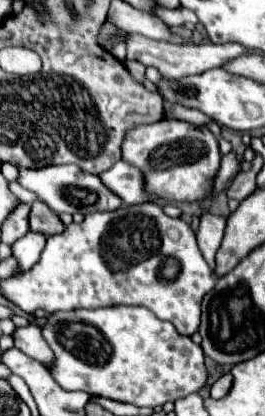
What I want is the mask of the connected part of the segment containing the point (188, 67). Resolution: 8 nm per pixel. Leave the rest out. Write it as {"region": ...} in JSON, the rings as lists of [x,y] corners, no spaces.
{"region":[[[125,34],[125,46],[127,46],[127,58],[139,60],[145,66],[157,66],[161,76],[165,76],[165,78],[183,78],[183,76],[189,76],[189,74],[201,74],[205,70],[221,68],[223,64],[227,64],[227,62],[231,62],[231,60],[235,60],[239,56],[249,54],[249,48],[243,46],[243,44],[239,46],[239,42],[201,44],[201,46],[183,44],[183,46],[177,46],[177,44],[171,44],[171,42],[151,40],[151,38],[145,38],[141,34]]]}

